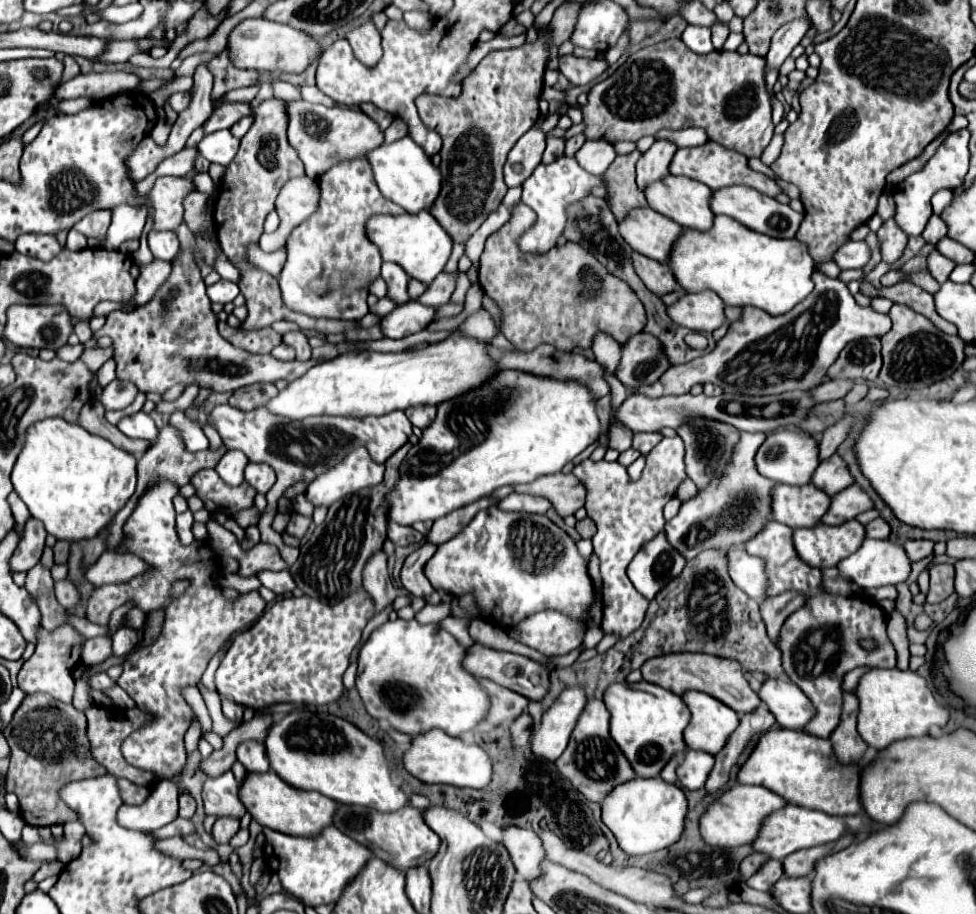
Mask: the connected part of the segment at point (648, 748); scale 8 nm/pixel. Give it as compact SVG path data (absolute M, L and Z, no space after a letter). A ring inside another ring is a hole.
M644 680L638 684L612 684L604 692L604 704L610 712L610 734L622 752L626 752L626 758L640 778L660 776L674 754L688 750L684 730L692 714L678 694Z

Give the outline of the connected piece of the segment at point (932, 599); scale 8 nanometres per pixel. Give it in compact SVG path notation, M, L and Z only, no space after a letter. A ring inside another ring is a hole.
M932 564L930 572L930 590L926 596L928 604L938 604L954 592L954 566L952 564Z

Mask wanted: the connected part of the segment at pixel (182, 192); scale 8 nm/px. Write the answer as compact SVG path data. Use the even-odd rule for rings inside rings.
M164 176L158 178L154 188L148 194L148 202L152 204L152 230L174 230L184 216L182 200L184 196L194 190L192 180L186 178L174 178L174 176Z

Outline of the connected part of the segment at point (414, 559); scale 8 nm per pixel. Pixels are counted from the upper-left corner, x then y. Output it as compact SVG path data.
M426 542L404 560L404 566L400 572L400 582L410 594L426 598L434 592L434 586L430 584L430 580L424 574L424 566L434 556L434 552L436 552L434 544Z

